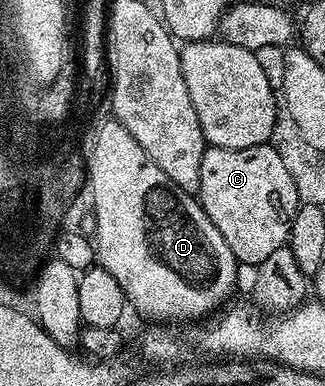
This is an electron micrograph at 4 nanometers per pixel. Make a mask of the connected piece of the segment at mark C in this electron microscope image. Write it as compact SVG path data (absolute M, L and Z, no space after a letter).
M269 143L238 150L205 148L198 200L237 262L249 267L260 265L273 251L285 248L292 220L301 207L294 179Z

